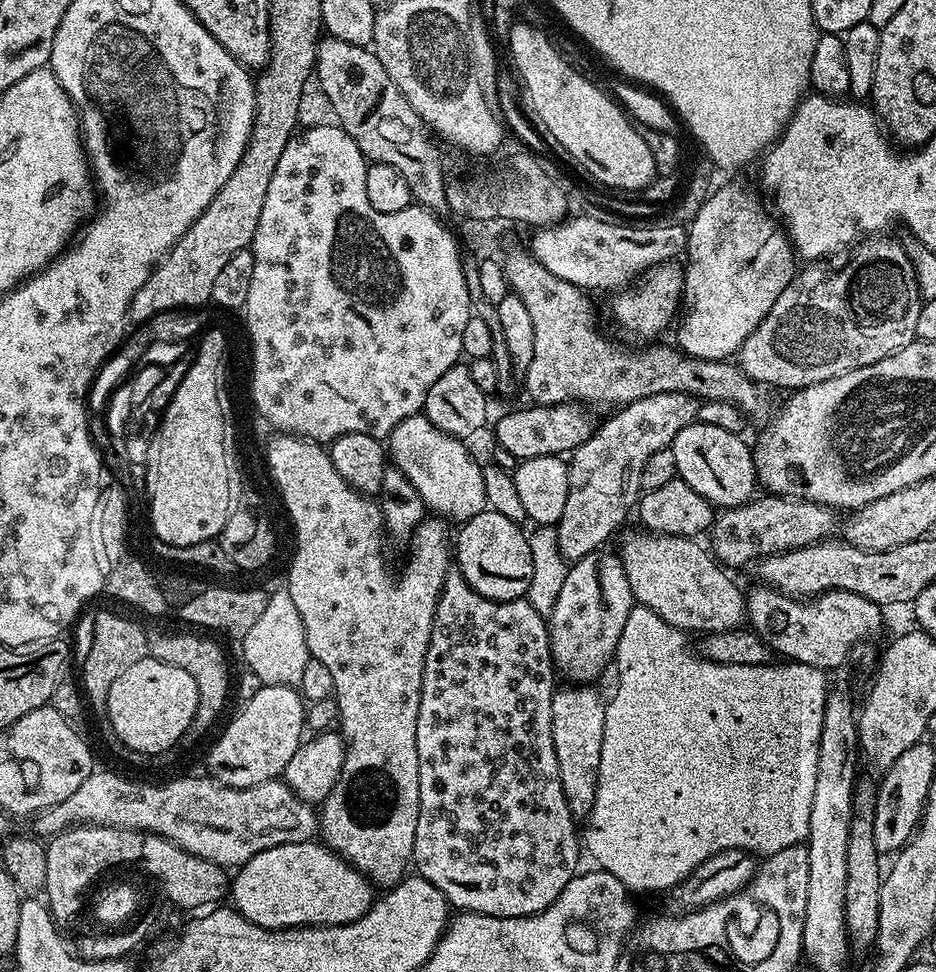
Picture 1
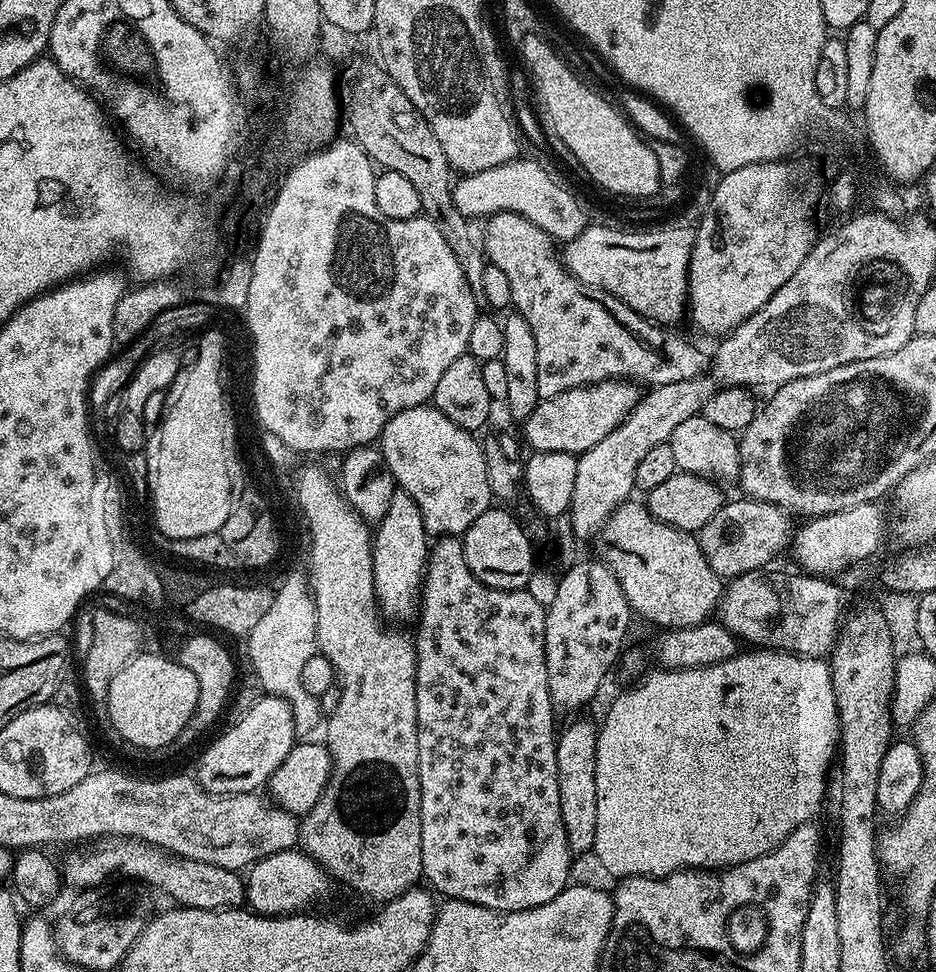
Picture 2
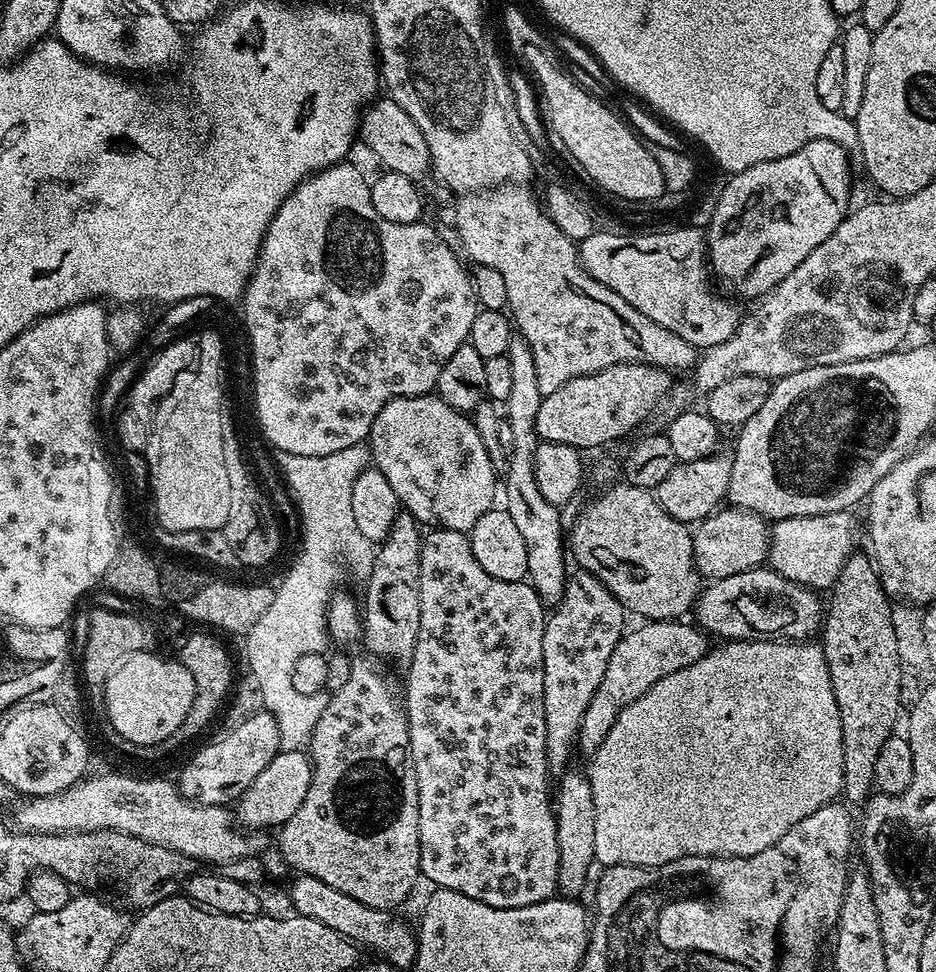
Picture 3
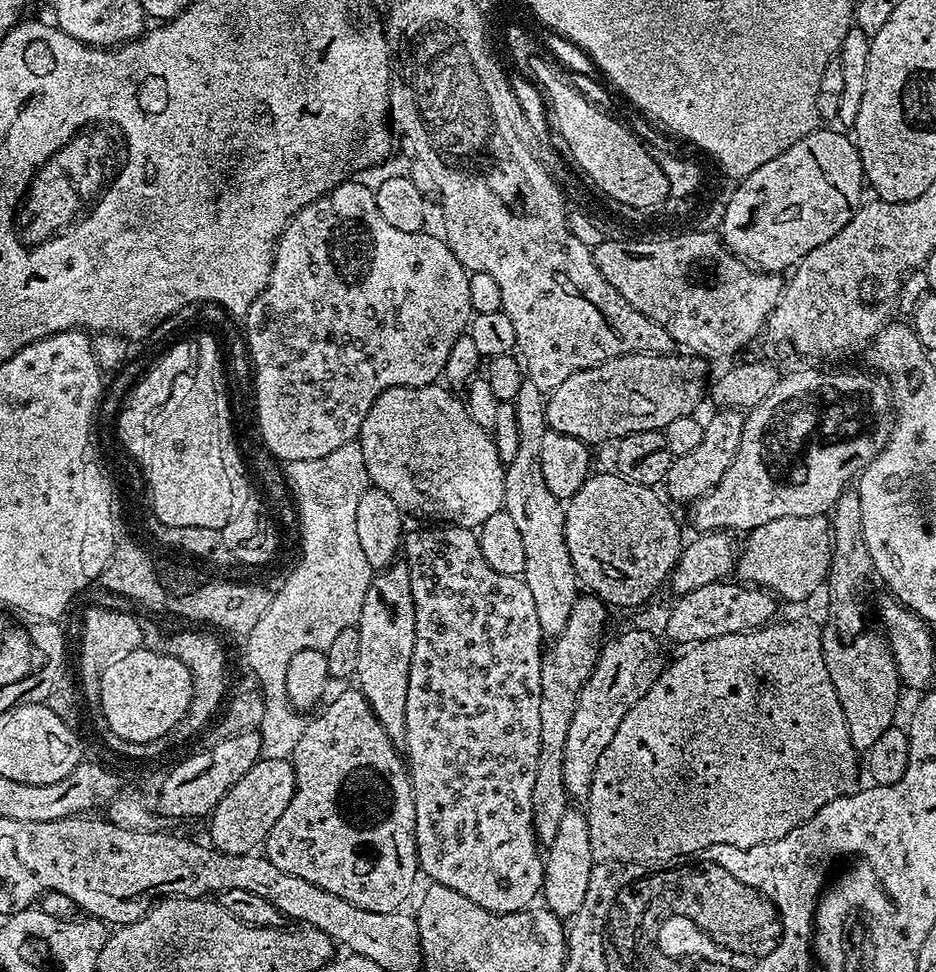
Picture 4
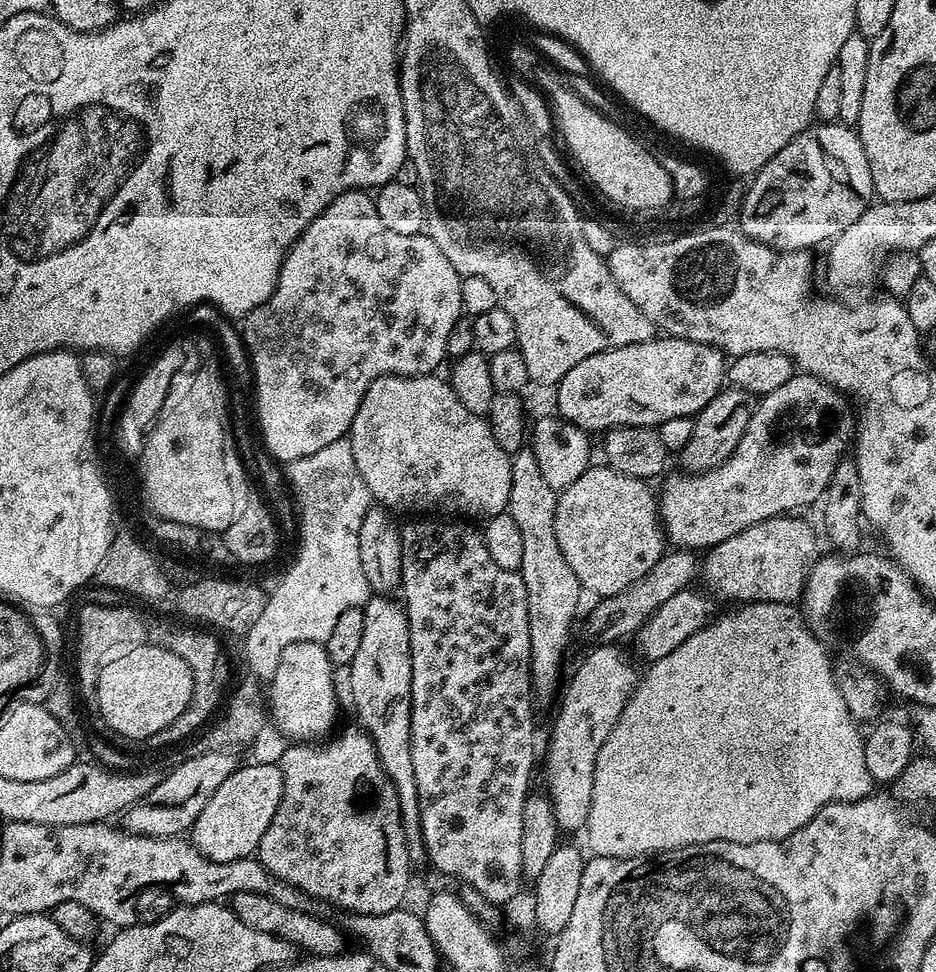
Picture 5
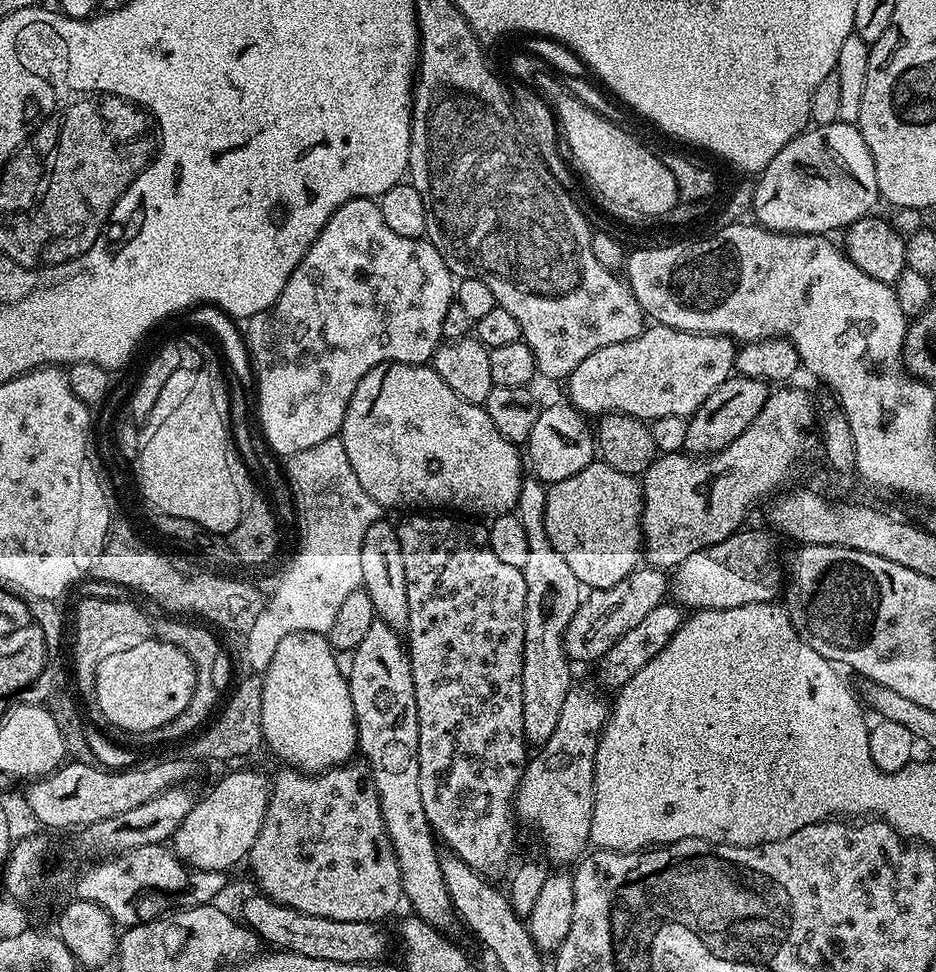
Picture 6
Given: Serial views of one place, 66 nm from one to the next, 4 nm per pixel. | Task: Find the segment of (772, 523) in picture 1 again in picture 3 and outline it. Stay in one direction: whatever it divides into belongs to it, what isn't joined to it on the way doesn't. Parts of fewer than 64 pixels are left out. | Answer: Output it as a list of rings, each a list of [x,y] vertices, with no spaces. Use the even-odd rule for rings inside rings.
[[[724,506],[713,512],[705,520],[699,521],[691,529],[691,533],[696,571],[705,581],[711,582],[722,578],[730,578],[730,574],[742,574],[751,568],[761,567],[767,561],[770,524],[765,517],[759,516],[757,512],[747,512],[745,508],[735,506]]]

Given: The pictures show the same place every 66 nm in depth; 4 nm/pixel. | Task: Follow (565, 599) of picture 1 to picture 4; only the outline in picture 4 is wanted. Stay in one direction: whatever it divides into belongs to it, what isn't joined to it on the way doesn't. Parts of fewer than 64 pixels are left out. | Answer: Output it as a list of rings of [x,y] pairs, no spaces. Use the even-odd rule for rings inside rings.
[[[591,594],[577,595],[566,626],[543,649],[542,662],[542,702],[540,704],[540,742],[534,774],[534,798],[532,799],[532,825],[536,839],[547,846],[554,842],[562,814],[570,807],[568,787],[564,781],[564,758],[566,756],[566,733],[570,731],[570,721],[574,718],[574,706],[578,706],[578,694],[590,678],[600,657],[601,647],[606,639],[604,627],[608,624],[609,605]]]

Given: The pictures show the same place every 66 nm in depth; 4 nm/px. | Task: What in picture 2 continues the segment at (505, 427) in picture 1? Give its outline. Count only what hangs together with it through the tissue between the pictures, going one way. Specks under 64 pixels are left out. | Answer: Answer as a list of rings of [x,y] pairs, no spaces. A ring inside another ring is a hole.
[[[604,380],[601,384],[588,384],[584,388],[571,388],[549,400],[541,400],[536,408],[522,421],[524,440],[532,452],[570,452],[579,454],[598,446],[610,430],[614,430],[631,414],[639,403],[642,392],[631,380]]]

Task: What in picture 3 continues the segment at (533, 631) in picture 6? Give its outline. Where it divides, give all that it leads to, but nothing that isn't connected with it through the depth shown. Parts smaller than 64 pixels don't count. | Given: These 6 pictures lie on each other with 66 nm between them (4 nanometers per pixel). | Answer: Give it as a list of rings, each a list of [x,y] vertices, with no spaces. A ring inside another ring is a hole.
[[[519,334],[513,335],[508,347],[508,357],[510,358],[510,379],[513,383],[510,386],[510,398],[502,401],[502,416],[510,426],[512,442],[508,455],[508,469],[502,476],[502,501],[503,507],[514,518],[518,530],[522,533],[522,538],[526,538],[526,566],[528,574],[527,583],[540,595],[541,602],[546,606],[555,606],[562,598],[564,587],[570,575],[570,568],[564,565],[566,560],[566,529],[560,521],[560,508],[557,505],[546,502],[542,490],[538,490],[538,478],[534,478],[534,454],[536,447],[541,444],[541,438],[536,433],[536,419],[538,418],[538,406],[542,406],[544,395],[542,390],[538,390],[538,373],[535,372],[534,354],[530,354],[530,346]]]

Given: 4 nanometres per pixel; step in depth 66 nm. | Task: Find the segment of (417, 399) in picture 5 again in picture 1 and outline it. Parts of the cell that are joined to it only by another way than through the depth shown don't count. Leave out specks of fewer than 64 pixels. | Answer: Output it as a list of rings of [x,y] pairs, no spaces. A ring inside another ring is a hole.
[[[423,414],[406,418],[398,426],[394,426],[394,430],[386,437],[386,452],[391,463],[402,470],[402,474],[406,474],[406,478],[410,478],[414,490],[418,490],[418,494],[422,494],[425,509],[448,522],[453,522],[452,520],[463,522],[474,518],[474,514],[485,511],[488,503],[486,486],[483,485],[482,464],[472,457],[471,450],[464,444],[467,443],[461,437],[451,436],[438,430],[438,426],[434,426],[434,422],[430,422],[428,417]]]

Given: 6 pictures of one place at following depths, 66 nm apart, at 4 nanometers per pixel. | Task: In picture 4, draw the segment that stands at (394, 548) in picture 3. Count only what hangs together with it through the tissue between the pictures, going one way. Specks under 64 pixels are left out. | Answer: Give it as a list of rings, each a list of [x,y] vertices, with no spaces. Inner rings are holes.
[[[393,562],[387,568],[377,571],[372,577],[370,586],[366,590],[366,598],[362,598],[362,610],[358,621],[360,637],[358,638],[358,670],[354,677],[355,683],[358,682],[358,690],[366,698],[366,702],[370,706],[370,710],[374,710],[374,714],[378,718],[378,722],[382,722],[382,726],[386,730],[388,737],[392,739],[392,743],[400,746],[404,743],[404,735],[406,734],[406,686],[410,678],[410,658],[414,654],[414,598],[410,594],[410,574],[408,573],[407,563]]]

